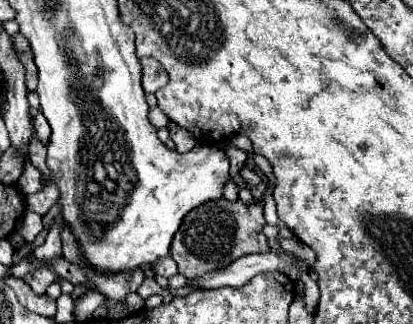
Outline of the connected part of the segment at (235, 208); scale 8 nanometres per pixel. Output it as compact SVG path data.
M225 197L207 201L199 205L199 209L187 213L187 217L183 219L183 225L173 237L171 257L175 259L179 273L191 279L207 271L227 267L243 255L267 253L271 247L267 243L267 237L263 235L263 227L265 227L265 217L261 201L243 203L241 199L227 201Z

